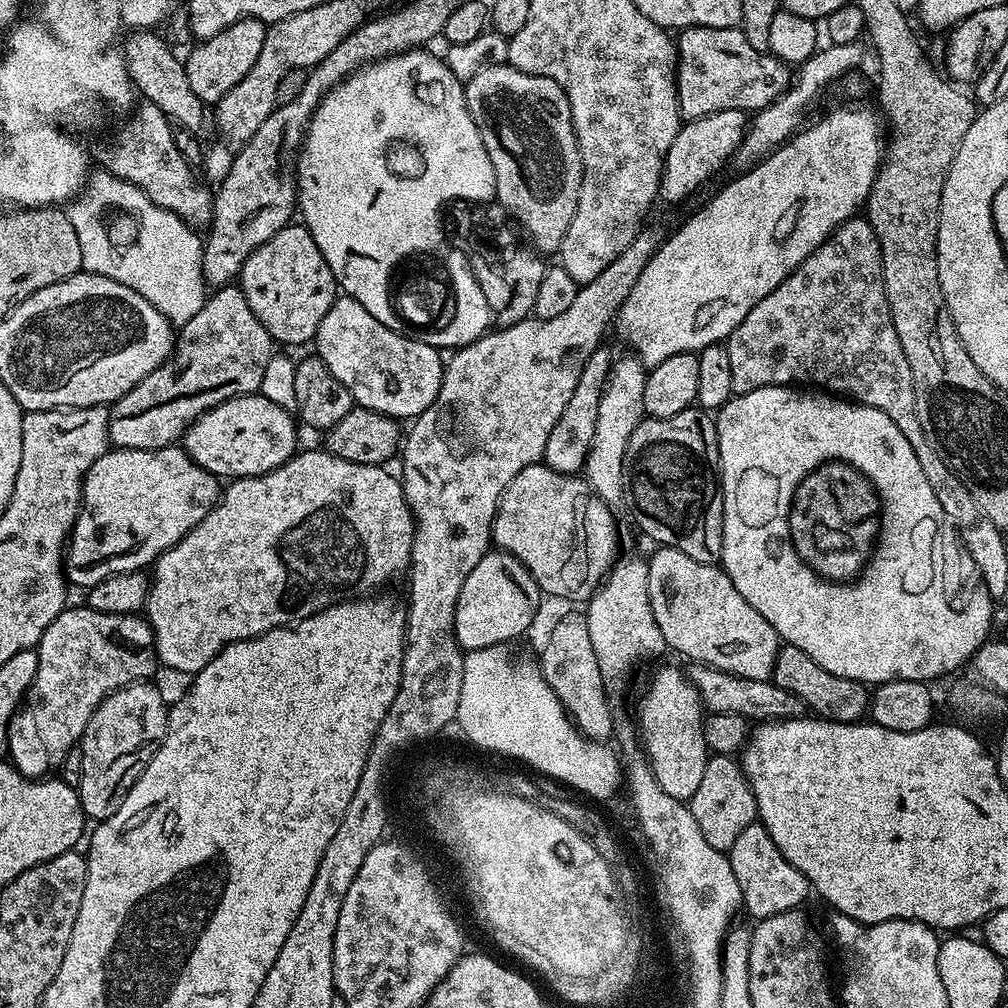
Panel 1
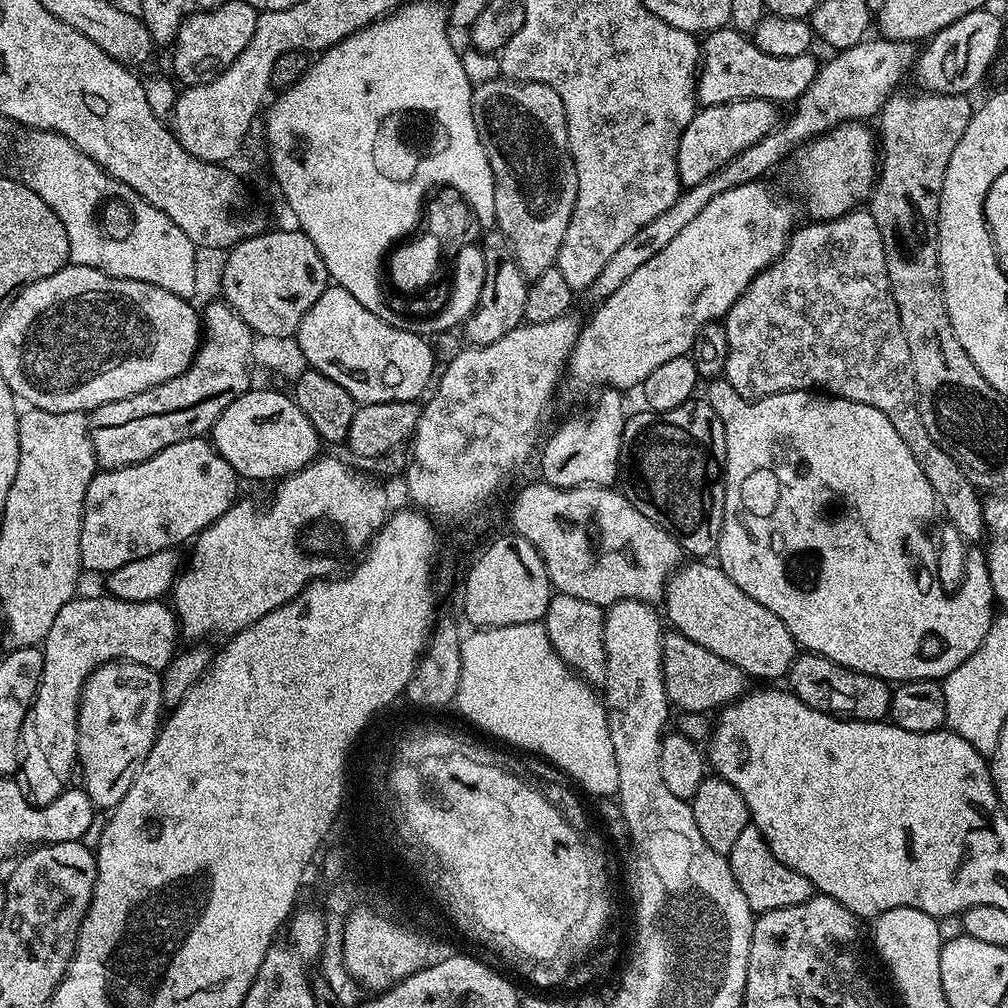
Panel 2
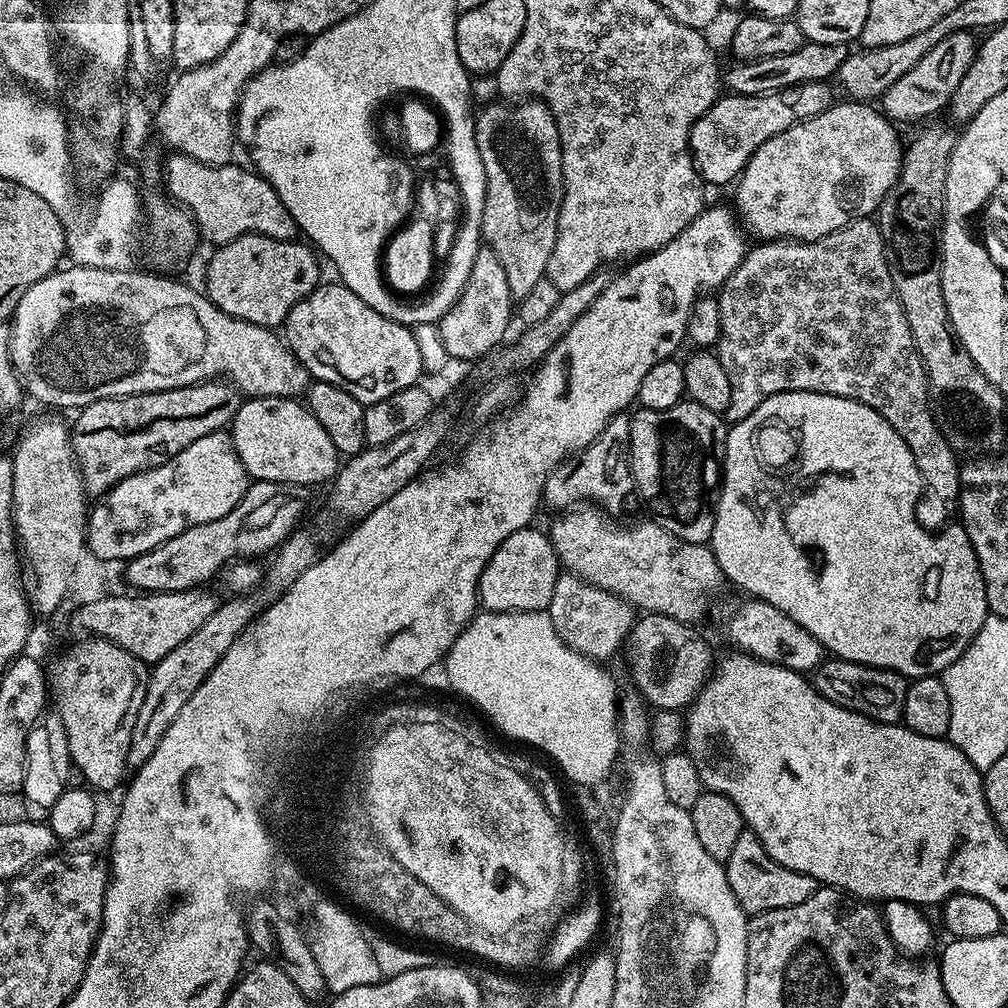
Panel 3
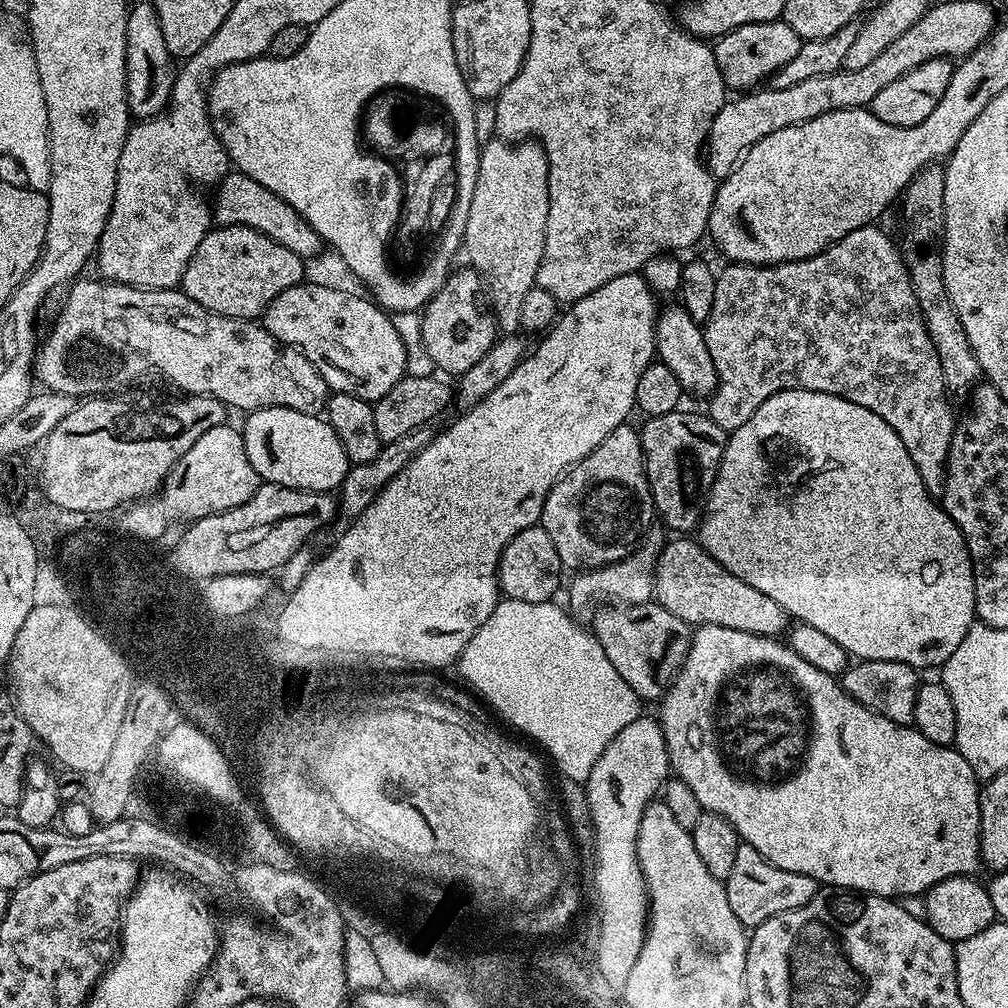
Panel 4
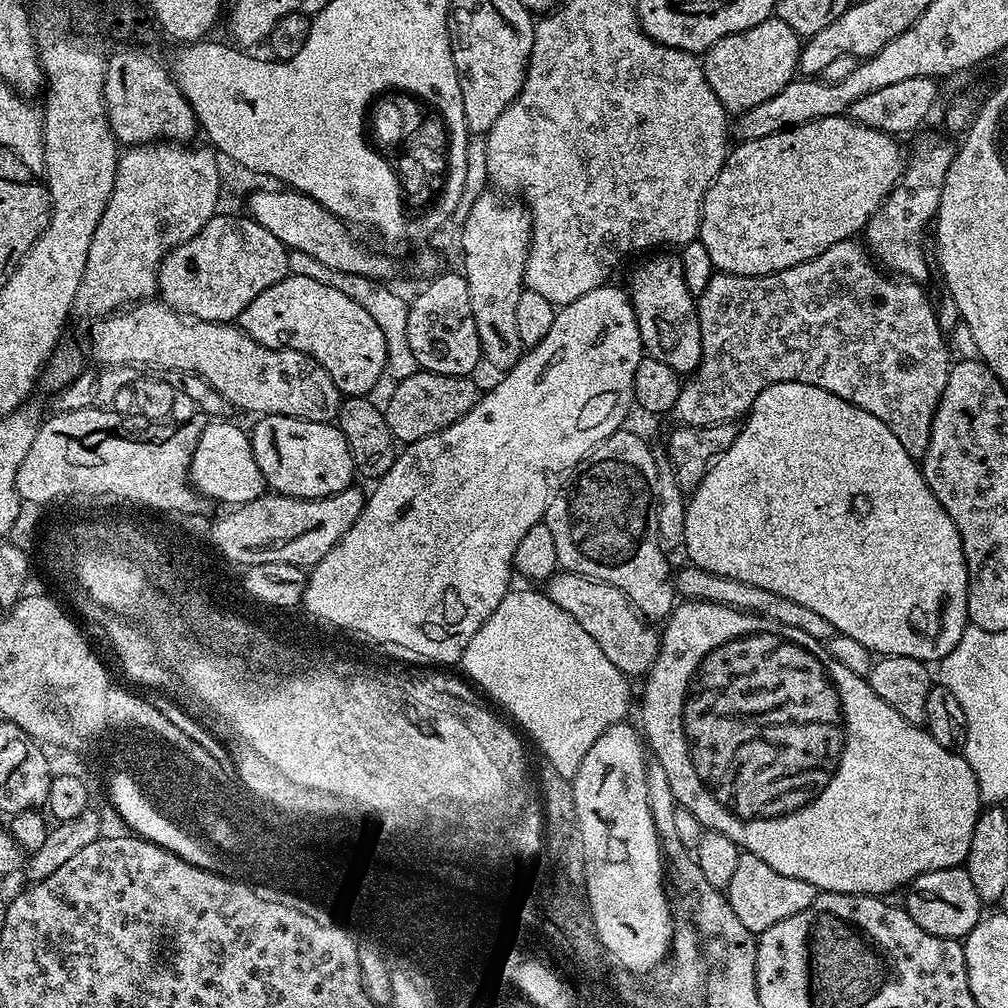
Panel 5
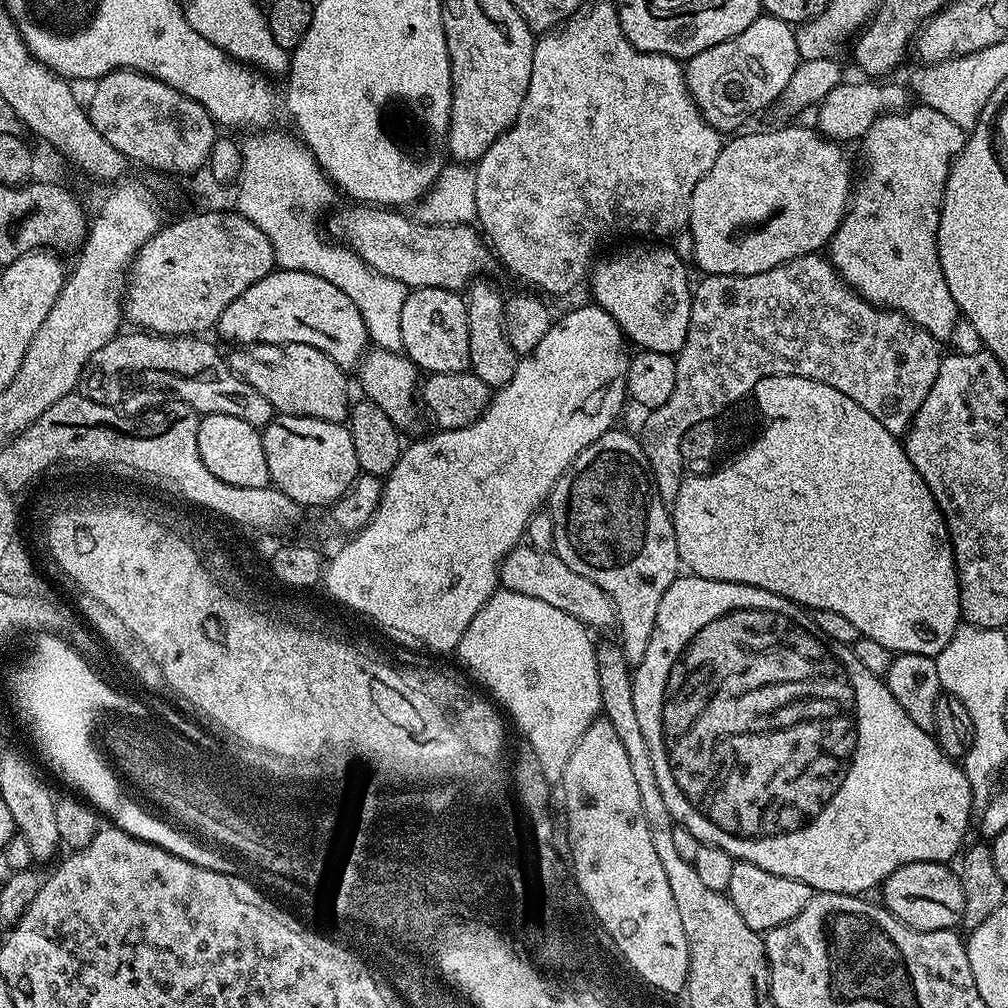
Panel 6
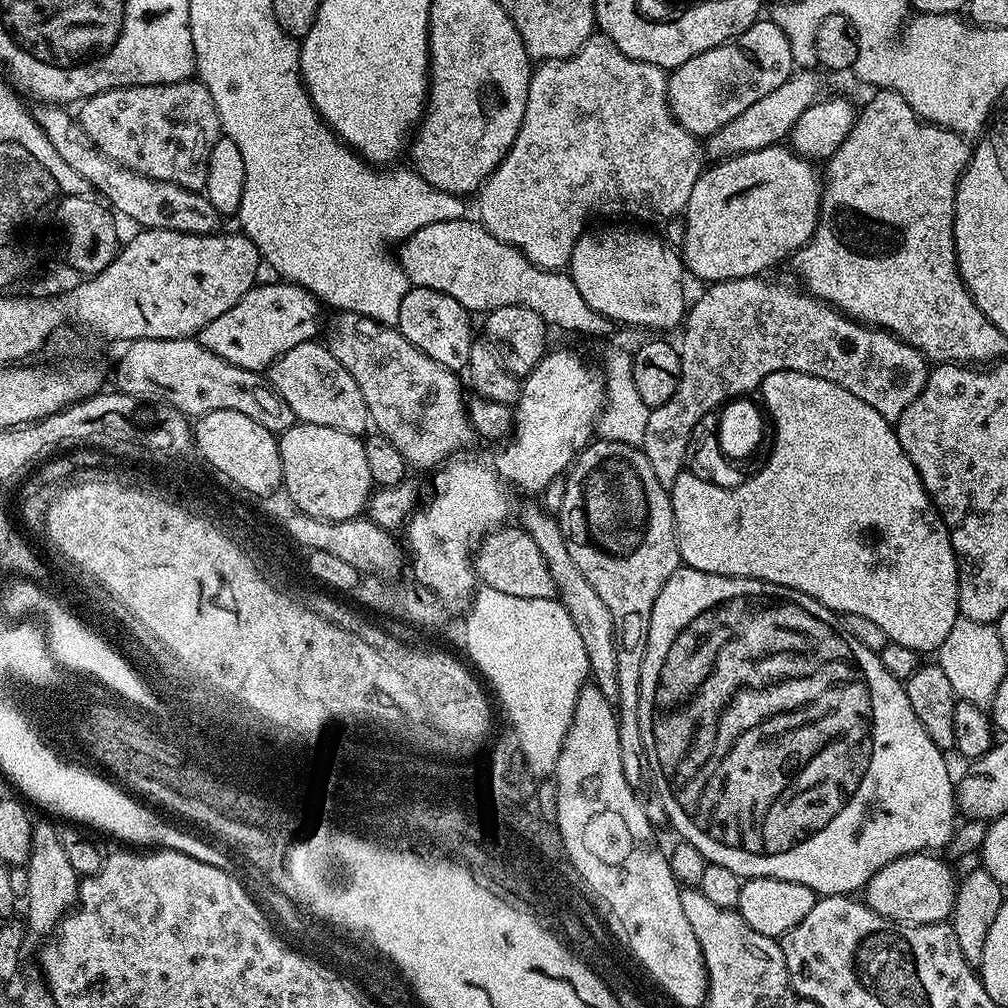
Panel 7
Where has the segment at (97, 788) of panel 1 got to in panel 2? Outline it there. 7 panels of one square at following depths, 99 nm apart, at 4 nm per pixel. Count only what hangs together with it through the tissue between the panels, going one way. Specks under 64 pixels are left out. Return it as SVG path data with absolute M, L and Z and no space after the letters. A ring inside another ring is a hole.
M112 660L92 671L80 697L76 754L85 774L83 791L95 807L111 810L126 798L126 790L130 790L156 741L162 727L160 711L165 708L164 681L157 669Z

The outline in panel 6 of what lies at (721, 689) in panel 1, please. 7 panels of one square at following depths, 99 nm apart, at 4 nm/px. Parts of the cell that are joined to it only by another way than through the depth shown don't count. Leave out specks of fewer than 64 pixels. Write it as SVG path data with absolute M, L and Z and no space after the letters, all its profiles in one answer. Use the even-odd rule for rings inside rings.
M517 546L506 554L500 564L498 580L507 591L526 594L530 598L538 598L558 610L566 610L574 619L579 620L585 628L608 628L616 624L616 607L608 593L601 590L590 578L578 574L578 570L570 570L566 562L557 556L555 551L539 552L531 546Z

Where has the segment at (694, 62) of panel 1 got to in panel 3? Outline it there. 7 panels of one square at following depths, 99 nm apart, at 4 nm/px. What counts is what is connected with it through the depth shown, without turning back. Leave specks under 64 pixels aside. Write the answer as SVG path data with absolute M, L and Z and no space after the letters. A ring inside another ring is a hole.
M806 42L798 50L790 54L778 54L777 56L767 56L761 60L742 60L733 63L733 68L726 72L726 84L733 93L738 96L764 96L768 92L778 92L782 88L792 88L795 84L805 84L806 82L818 82L819 80L831 81L837 75L846 57L845 45L833 44L813 44Z

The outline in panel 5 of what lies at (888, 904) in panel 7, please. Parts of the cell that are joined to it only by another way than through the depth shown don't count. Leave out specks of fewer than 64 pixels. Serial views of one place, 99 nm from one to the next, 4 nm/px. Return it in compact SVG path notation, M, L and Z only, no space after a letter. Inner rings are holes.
M965 867L943 868L918 875L909 884L904 909L918 926L935 937L963 939L982 918L983 901L978 898L977 890L970 880Z

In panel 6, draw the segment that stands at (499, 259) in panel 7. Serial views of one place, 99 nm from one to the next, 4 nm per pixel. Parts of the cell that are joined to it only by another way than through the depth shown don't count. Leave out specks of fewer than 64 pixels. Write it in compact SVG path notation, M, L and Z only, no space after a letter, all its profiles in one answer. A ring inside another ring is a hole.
M384 206L348 207L352 208L344 208L341 212L333 211L327 217L327 235L335 243L349 248L354 255L362 258L362 262L366 262L379 276L394 278L402 282L405 289L445 288L451 292L460 292L467 289L477 278L483 277L480 275L487 270L488 263L493 263L493 253L475 227L466 224L421 224L419 219L407 220L402 213L392 212L396 210L389 210Z

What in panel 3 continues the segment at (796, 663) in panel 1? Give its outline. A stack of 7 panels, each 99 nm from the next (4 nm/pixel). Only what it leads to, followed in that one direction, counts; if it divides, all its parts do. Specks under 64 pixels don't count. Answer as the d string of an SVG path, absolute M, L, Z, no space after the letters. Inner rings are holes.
M825 658L816 669L810 673L812 685L830 702L860 712L871 720L883 724L898 724L903 721L906 706L906 690L909 681L899 676L889 668L871 668L865 664L855 664L839 658Z

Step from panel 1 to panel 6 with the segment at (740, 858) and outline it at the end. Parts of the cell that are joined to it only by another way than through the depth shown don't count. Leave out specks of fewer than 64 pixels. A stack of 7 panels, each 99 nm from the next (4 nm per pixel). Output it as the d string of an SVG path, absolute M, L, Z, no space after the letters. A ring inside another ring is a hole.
M737 860L726 895L731 900L734 910L742 914L742 922L746 922L750 930L763 934L798 918L798 914L806 910L806 902L812 900L814 889L806 886L806 882L770 874L770 870L762 870L762 866Z

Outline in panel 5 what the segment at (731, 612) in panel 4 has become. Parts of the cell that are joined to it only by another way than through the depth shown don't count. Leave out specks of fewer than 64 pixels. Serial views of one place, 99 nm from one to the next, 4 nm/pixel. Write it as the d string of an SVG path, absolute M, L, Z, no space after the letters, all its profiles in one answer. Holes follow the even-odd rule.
M687 566L675 573L674 583L676 591L681 597L689 600L709 600L715 604L725 604L731 608L738 608L741 612L755 612L758 616L769 616L773 624L790 626L794 630L802 630L810 634L810 638L827 642L837 636L837 630L822 618L822 614L814 614L807 606L798 606L798 602L790 602L790 598L782 598L778 594L770 594L770 590L762 590L758 586L743 584L725 576L715 576L706 570L695 566Z

